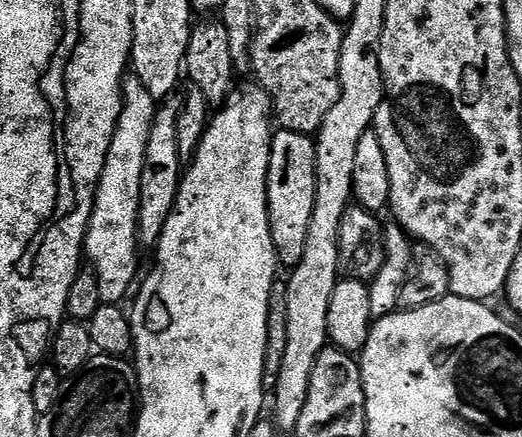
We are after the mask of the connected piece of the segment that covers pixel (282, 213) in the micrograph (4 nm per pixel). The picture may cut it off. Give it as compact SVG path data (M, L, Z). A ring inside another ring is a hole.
M289 129L273 132L268 156L268 218L274 239L276 260L281 266L294 267L306 251L310 219L316 206L316 143L309 134Z

